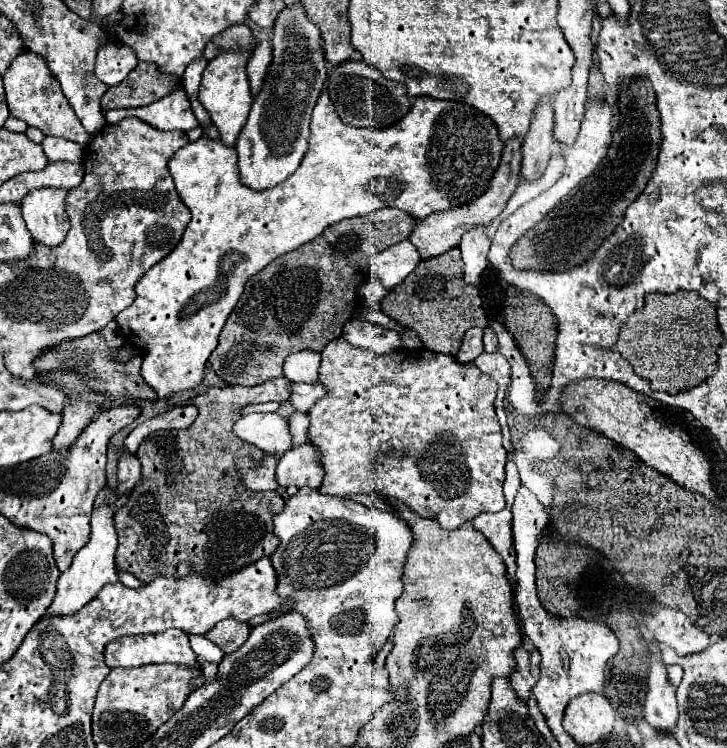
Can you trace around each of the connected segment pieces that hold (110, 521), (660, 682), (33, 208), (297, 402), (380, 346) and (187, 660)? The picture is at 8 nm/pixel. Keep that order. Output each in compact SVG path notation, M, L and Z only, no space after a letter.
M104 502L92 510L90 540L86 542L86 546L82 550L76 552L72 566L60 574L56 598L54 598L52 606L48 608L48 612L50 614L74 614L86 602L90 602L104 584L118 582L116 564L114 564L116 546L118 546L118 540L116 540L116 528L114 528L114 506Z
M656 642L650 646L650 674L648 674L648 694L644 706L644 718L658 732L672 732L678 722L676 690L666 680L666 666L660 660L660 650Z
M38 188L22 198L24 222L38 244L58 246L66 238L70 230L66 216L68 194L70 190L64 188Z
M294 382L290 386L292 386L290 402L296 410L302 410L302 412L308 412L310 406L326 394L322 384L298 384L298 382Z
M354 318L346 322L346 328L342 328L342 338L346 342L350 342L352 346L358 348L366 348L374 354L388 354L394 352L398 348L402 348L400 344L400 336L396 330L388 330L382 326L376 326L364 318Z
M166 630L160 634L142 634L142 636L120 636L116 640L112 640L106 646L106 664L110 668L118 668L118 666L144 666L144 664L156 664L156 662L168 662L168 664L182 664L184 668L196 670L200 668L198 664L198 656L196 652L190 648L190 640L186 632L178 632L178 630Z

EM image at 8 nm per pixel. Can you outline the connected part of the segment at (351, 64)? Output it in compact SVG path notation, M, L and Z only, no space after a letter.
M350 58L328 72L326 88L330 100L336 106L336 112L344 124L366 126L366 128L384 128L398 122L410 110L410 98L402 82L386 80L376 68L366 64L360 58Z

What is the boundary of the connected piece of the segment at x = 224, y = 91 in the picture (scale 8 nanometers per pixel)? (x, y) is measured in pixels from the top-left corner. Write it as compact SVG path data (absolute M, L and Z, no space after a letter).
M220 54L212 62L208 62L204 74L202 74L202 84L198 92L200 104L208 110L214 126L222 134L222 142L228 146L234 146L238 132L246 124L252 98L250 98L250 88L248 88L248 78L246 78L246 62L248 56L236 56L236 54Z

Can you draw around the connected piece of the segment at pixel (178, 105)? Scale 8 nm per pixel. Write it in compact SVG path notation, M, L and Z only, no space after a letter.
M174 86L174 90L156 100L152 106L136 108L136 110L108 110L104 112L108 124L120 124L124 118L140 118L158 130L192 130L198 122L190 106L190 98L182 86Z

